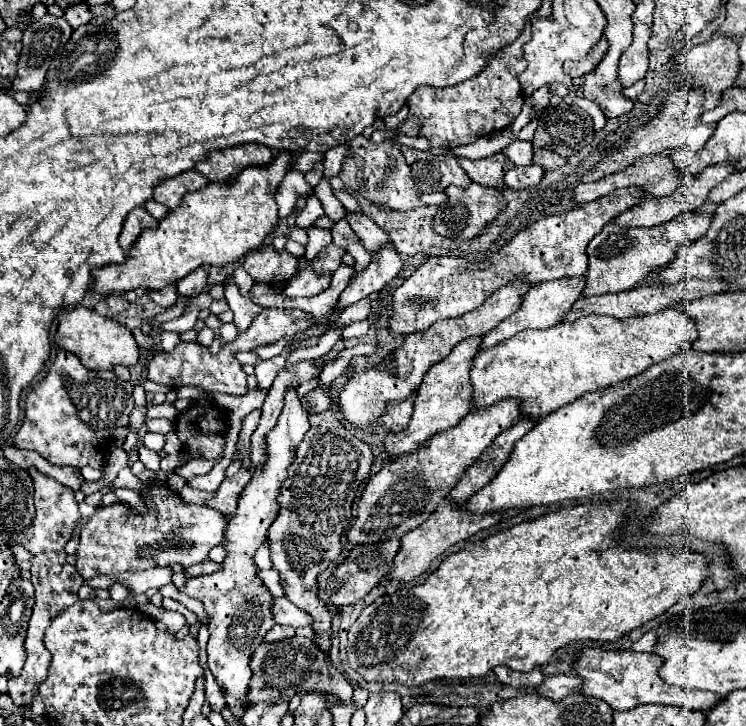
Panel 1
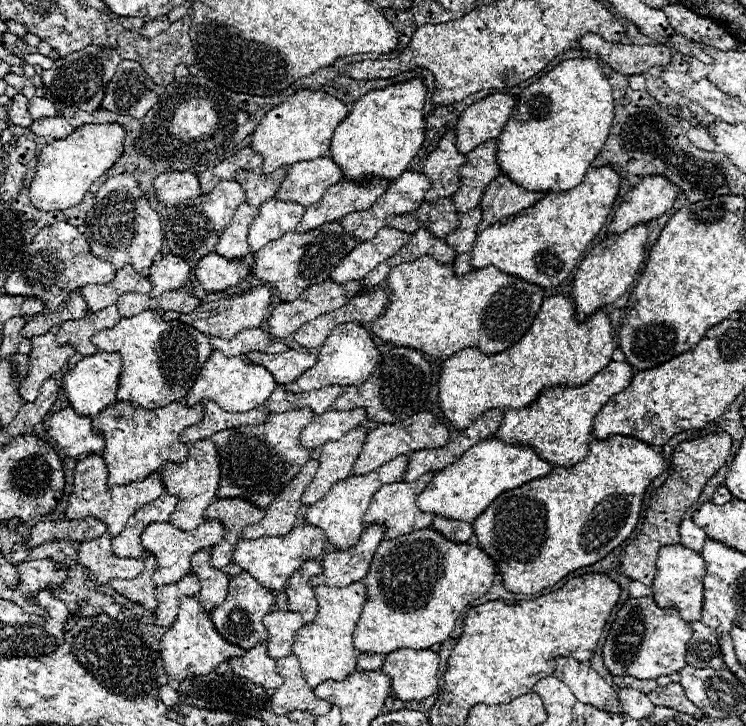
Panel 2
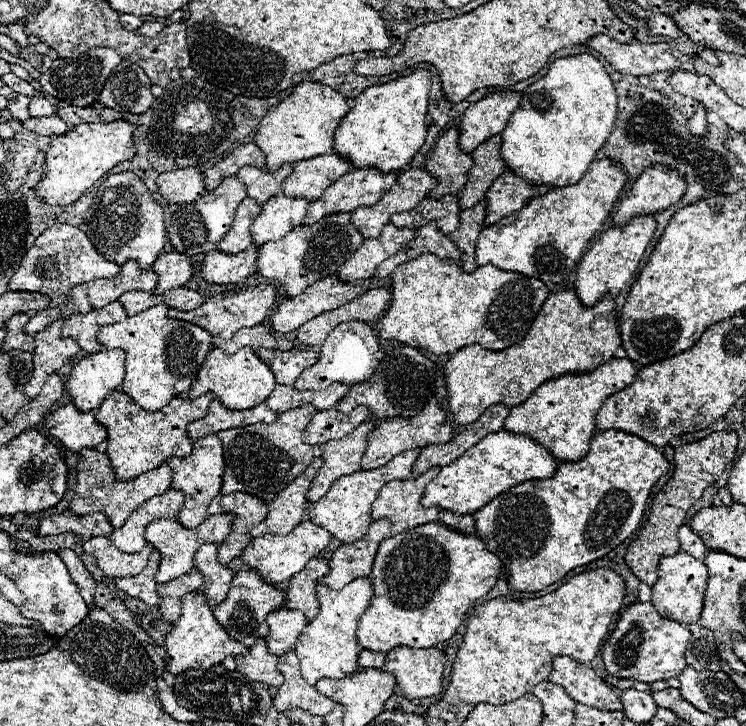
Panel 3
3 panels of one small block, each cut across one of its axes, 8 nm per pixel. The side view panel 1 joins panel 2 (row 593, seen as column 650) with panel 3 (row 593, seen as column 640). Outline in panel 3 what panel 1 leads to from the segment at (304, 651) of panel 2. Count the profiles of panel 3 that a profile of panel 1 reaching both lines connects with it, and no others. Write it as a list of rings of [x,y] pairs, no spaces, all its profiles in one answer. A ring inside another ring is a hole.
[[[358,578],[356,582],[350,582],[340,590],[332,590],[328,586],[318,584],[316,596],[320,602],[320,612],[312,622],[308,622],[308,626],[304,626],[294,646],[294,652],[300,658],[304,680],[310,686],[314,686],[320,678],[342,680],[358,672],[358,654],[362,648],[356,644],[356,628],[360,624],[360,616],[366,612],[374,594],[370,586],[370,578]]]

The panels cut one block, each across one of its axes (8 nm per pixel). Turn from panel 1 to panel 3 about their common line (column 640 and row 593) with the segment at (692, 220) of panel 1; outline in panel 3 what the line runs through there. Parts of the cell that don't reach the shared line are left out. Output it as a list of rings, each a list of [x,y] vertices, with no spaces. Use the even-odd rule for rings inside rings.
[[[242,570],[234,576],[232,584],[230,584],[230,592],[224,598],[224,602],[220,602],[218,606],[212,608],[214,618],[218,620],[218,624],[232,634],[234,640],[242,642],[246,648],[252,646],[258,638],[264,638],[268,634],[268,626],[266,626],[266,616],[274,610],[278,610],[284,602],[284,594],[280,590],[276,590],[274,586],[268,586],[262,582],[262,578],[258,578],[256,572],[252,570]]]

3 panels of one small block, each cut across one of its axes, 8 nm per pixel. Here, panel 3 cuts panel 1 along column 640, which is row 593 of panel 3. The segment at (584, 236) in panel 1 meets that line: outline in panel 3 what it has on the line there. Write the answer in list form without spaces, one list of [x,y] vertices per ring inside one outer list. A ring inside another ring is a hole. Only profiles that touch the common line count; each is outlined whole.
[[[200,590],[190,592],[182,598],[182,614],[168,632],[164,648],[166,648],[166,668],[170,674],[182,674],[186,670],[206,670],[214,664],[220,664],[226,656],[240,656],[248,652],[244,644],[232,640],[222,630],[222,626],[216,622],[212,614],[212,608],[206,606],[204,594]]]

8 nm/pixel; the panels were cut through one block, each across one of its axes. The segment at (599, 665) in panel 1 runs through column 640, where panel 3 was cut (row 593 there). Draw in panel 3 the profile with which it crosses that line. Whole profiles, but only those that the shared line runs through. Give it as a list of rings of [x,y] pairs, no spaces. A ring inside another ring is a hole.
[[[686,552],[664,556],[660,558],[658,564],[658,582],[652,586],[652,604],[666,618],[676,618],[676,622],[684,622],[684,624],[696,624],[700,620],[700,612],[704,604],[706,580],[708,580],[708,570],[704,562],[696,560],[694,556]]]

